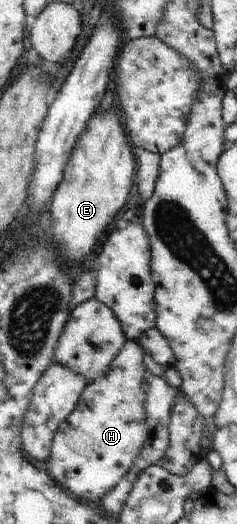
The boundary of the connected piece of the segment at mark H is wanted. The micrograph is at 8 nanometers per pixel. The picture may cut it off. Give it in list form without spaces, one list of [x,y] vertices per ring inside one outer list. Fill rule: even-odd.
[[[127,341],[123,348],[112,360],[110,367],[98,378],[92,380],[81,393],[75,410],[60,424],[50,448],[49,458],[46,460],[50,476],[67,493],[78,500],[91,503],[89,498],[101,500],[111,489],[114,489],[121,479],[132,469],[139,456],[141,447],[149,438],[149,427],[146,423],[144,389],[144,373],[146,367],[143,364],[142,346],[138,341]],[[77,432],[83,432],[85,438],[89,436],[89,442],[81,442],[79,448],[73,446],[73,436]]]

